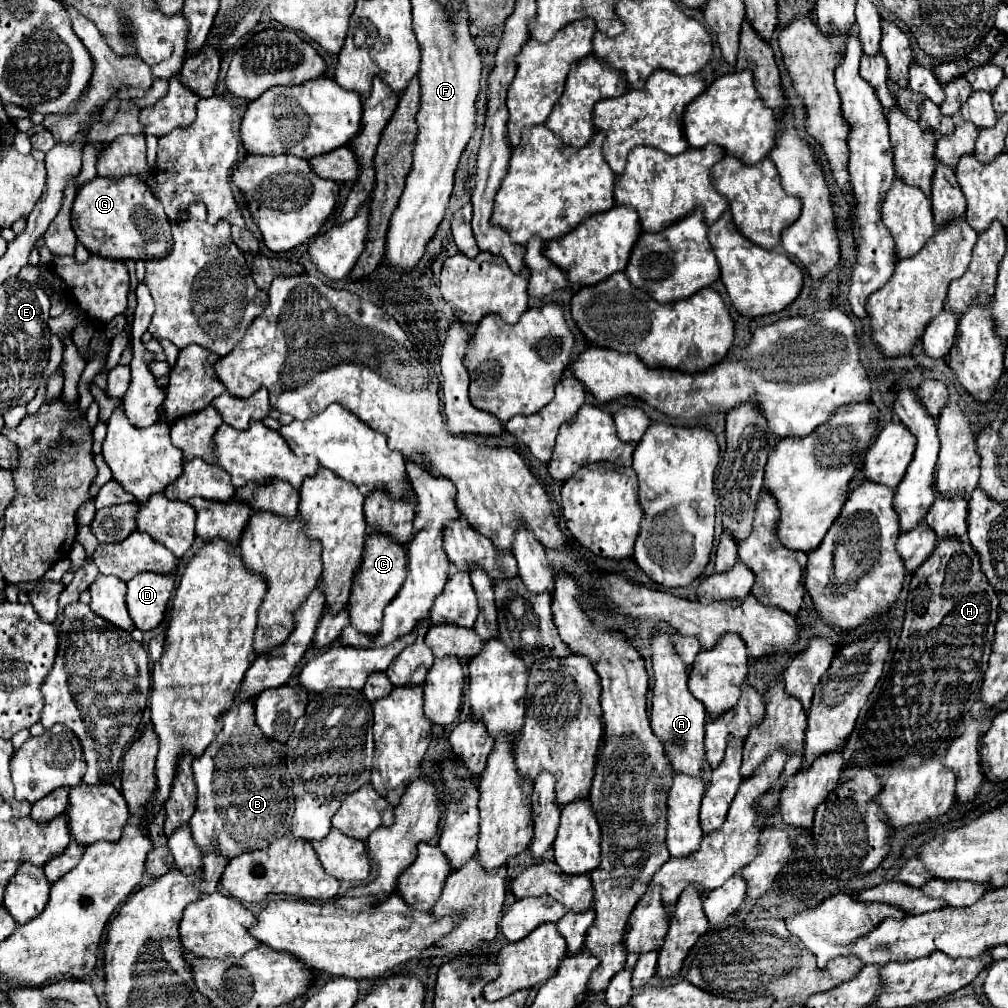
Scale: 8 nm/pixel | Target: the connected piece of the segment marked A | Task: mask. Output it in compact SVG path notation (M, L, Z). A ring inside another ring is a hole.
M669 634L651 636L653 642L653 700L651 700L651 728L655 736L665 744L665 754L673 764L675 772L685 772L691 776L699 776L701 764L705 760L703 734L705 734L705 708L687 688L687 670L683 660L673 648L673 638Z

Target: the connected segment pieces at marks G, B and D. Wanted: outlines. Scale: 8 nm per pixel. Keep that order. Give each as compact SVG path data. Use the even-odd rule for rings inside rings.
M127 134L105 146L97 160L97 172L99 176L87 182L73 202L71 226L77 240L91 254L111 260L159 260L159 256L171 252L169 218L163 212L163 204L145 184L149 178L145 136Z
M235 702L233 708L221 716L223 728L217 734L217 738L207 746L203 756L193 760L193 776L197 786L197 810L189 820L189 828L193 832L193 840L199 846L201 852L207 852L213 842L219 844L219 852L227 856L229 860L251 852L255 848L267 848L277 838L283 838L289 834L291 816L295 810L293 800L293 780L289 776L287 764L285 764L285 746L273 740L267 740L263 736L261 728L255 724L255 710L253 702Z
M141 572L127 582L127 608L135 628L147 632L163 622L173 586L173 576L151 572Z

